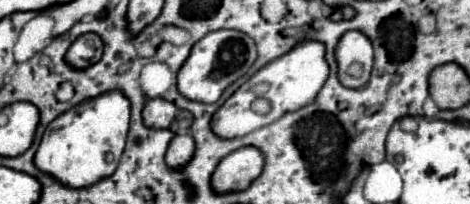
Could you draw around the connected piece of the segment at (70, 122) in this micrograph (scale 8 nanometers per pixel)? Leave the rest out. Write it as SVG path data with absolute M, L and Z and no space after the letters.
M106 91L86 99L48 125L34 161L40 171L54 175L66 187L90 187L116 171L124 151L128 123L130 101L122 91Z

